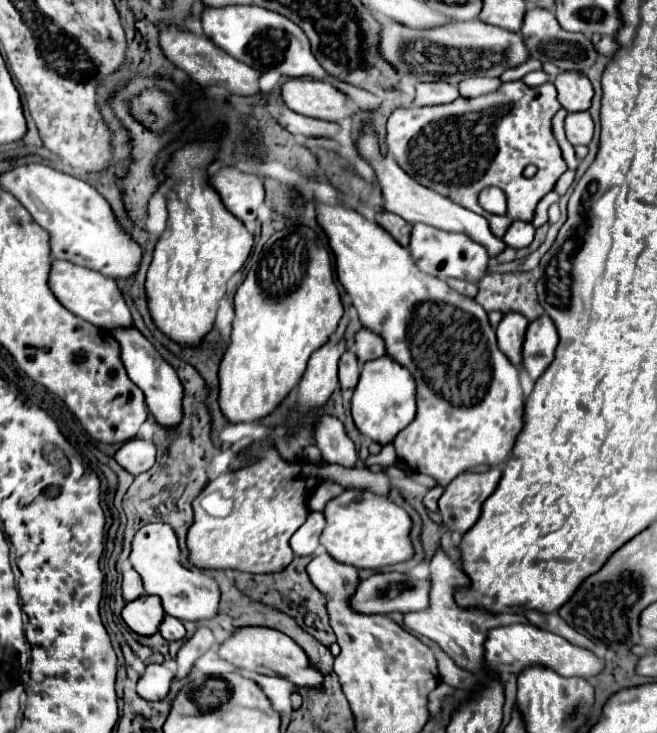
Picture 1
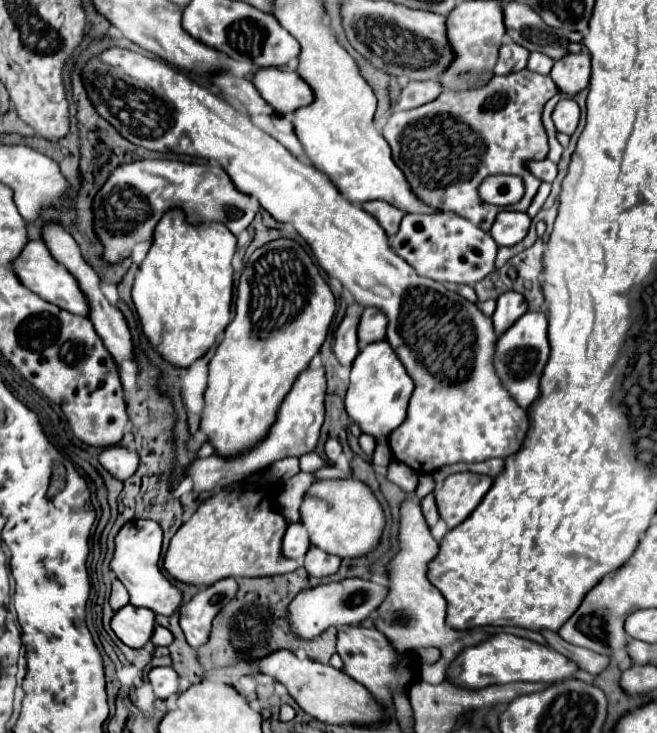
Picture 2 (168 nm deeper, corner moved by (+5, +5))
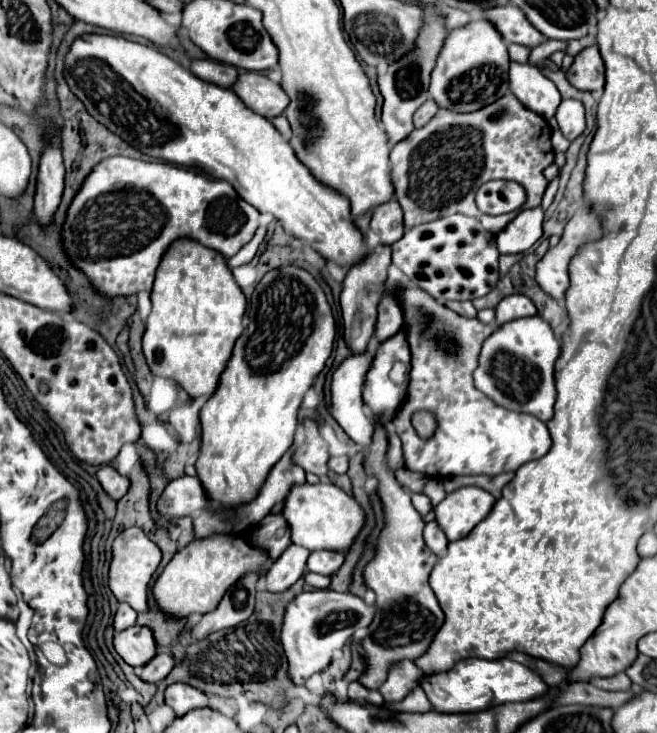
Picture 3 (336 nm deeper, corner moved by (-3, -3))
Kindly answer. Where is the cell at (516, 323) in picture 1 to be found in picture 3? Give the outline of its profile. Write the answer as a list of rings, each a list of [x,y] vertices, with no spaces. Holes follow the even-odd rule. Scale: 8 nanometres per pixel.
[[[510,295],[506,299],[502,299],[496,307],[496,327],[522,319],[522,317],[530,317],[536,315],[536,307],[528,297],[520,297],[520,295]]]

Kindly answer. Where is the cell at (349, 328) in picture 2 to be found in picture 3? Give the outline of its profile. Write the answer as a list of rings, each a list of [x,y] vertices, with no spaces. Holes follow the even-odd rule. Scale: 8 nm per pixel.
[[[378,245],[360,265],[352,267],[344,279],[344,289],[340,295],[340,307],[344,317],[344,339],[354,353],[364,353],[368,349],[370,339],[374,337],[376,307],[384,293],[388,265],[390,265],[390,249],[384,245]]]

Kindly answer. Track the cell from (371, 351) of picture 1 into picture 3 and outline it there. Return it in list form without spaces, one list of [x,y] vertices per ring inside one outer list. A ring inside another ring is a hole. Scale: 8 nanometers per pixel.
[[[386,293],[378,305],[378,321],[376,321],[376,333],[372,339],[372,347],[378,347],[386,339],[390,339],[394,333],[402,329],[402,311],[394,295]]]

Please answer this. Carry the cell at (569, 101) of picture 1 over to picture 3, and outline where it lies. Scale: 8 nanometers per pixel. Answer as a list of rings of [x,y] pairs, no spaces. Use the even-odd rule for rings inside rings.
[[[592,45],[584,51],[580,51],[566,71],[566,77],[572,87],[580,91],[592,91],[600,93],[604,89],[604,65],[602,57],[598,53],[598,47]]]

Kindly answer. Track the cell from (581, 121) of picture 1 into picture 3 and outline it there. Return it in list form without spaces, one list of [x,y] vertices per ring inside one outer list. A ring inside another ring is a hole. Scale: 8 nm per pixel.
[[[574,99],[562,101],[560,107],[558,107],[558,111],[556,111],[556,119],[558,119],[560,131],[564,133],[564,137],[568,141],[574,141],[586,129],[584,105],[580,101],[574,101]]]

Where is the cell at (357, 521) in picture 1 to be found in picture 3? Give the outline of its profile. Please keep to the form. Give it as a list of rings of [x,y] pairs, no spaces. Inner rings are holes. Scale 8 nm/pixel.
[[[328,481],[316,485],[304,483],[290,489],[282,513],[290,525],[292,543],[298,543],[310,551],[328,549],[346,555],[346,551],[352,547],[352,543],[356,541],[366,523],[366,513],[354,499],[354,495],[344,493],[338,485]]]

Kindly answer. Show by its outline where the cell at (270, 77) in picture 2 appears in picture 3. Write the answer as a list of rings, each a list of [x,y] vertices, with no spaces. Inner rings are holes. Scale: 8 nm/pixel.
[[[242,71],[238,75],[238,85],[232,89],[246,107],[250,107],[254,113],[260,113],[266,119],[274,119],[286,111],[290,105],[290,97],[282,89],[280,83],[268,79],[262,73]]]

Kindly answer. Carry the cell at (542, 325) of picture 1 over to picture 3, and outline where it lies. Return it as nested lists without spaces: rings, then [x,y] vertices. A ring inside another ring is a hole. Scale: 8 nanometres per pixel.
[[[524,317],[510,321],[484,341],[480,353],[480,365],[474,371],[474,385],[486,393],[498,405],[528,413],[540,421],[548,421],[554,415],[556,387],[554,387],[554,361],[560,355],[560,343],[554,337],[550,325],[540,317]]]

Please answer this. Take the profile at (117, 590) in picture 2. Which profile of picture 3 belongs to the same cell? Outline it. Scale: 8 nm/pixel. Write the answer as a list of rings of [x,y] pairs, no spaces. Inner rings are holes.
[[[120,603],[118,605],[118,611],[114,615],[114,629],[116,631],[122,631],[122,629],[128,629],[130,625],[136,623],[136,611],[128,605],[128,603]]]

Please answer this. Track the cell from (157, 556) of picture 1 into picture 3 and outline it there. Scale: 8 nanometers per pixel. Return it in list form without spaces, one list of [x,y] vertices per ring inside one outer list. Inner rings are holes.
[[[130,527],[122,531],[112,545],[112,563],[110,563],[110,579],[108,579],[108,585],[116,595],[116,599],[126,601],[138,613],[148,611],[148,585],[152,579],[152,569],[158,569],[160,561],[162,561],[160,547],[154,541],[150,541],[142,529]]]

